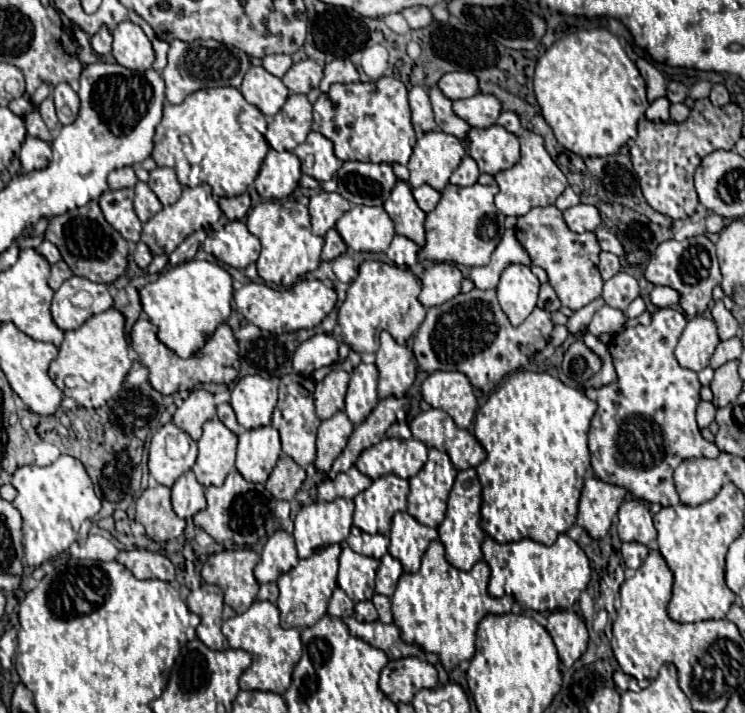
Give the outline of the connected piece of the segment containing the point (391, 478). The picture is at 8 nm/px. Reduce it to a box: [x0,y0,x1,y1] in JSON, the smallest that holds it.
[354,475,408,533]

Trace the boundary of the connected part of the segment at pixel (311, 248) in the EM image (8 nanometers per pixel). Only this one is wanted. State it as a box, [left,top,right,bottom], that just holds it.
[246,201,324,287]

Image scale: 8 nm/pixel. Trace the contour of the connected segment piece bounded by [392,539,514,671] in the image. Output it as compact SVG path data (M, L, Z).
M438 539L434 543L430 543L430 547L426 549L426 553L422 557L420 571L404 573L396 585L394 595L392 595L394 623L400 627L402 639L406 643L420 645L426 653L436 653L446 671L450 671L452 667L456 667L464 659L472 659L474 633L476 633L476 625L480 623L480 619L488 613L510 613L512 605L514 605L514 597L506 595L502 599L496 599L488 593L488 563L486 561L478 561L470 571L460 571L446 561L444 545Z

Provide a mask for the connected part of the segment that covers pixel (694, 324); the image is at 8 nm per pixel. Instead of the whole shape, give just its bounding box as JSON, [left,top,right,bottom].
[676,317,718,371]

